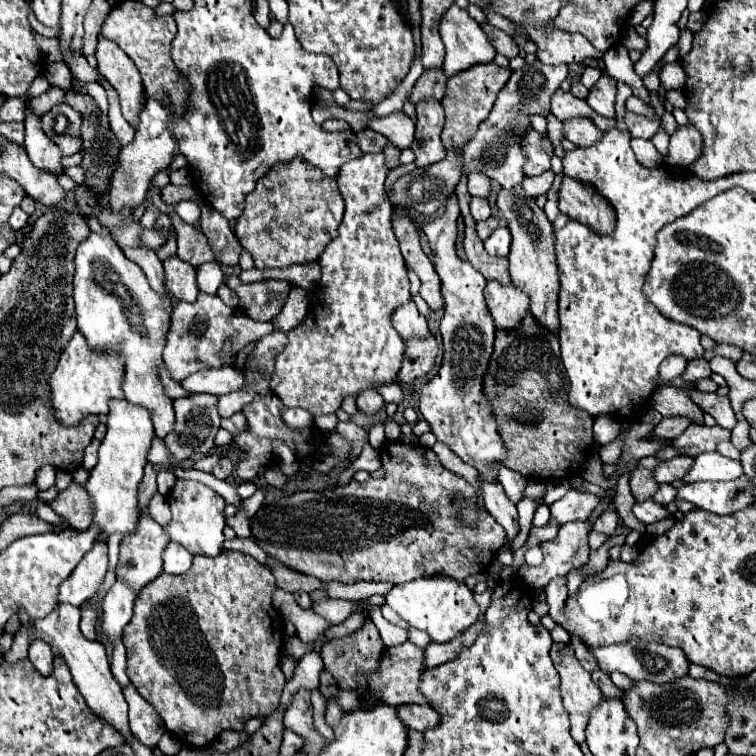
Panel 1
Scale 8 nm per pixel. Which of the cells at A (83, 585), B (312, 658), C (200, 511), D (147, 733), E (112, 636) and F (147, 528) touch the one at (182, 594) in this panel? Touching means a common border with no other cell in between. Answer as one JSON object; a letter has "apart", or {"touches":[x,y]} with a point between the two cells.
{"A":"apart","B":{"touches":[282,693]},"C":{"touches":[208,555]},"D":{"touches":[150,704]},"E":{"touches":[130,619]},"F":{"touches":[151,582]}}

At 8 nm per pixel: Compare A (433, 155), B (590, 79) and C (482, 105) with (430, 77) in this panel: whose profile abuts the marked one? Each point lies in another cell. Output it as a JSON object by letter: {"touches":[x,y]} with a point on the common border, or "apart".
{"A":{"touches":[428,98]},"B":"apart","C":{"touches":[445,90]}}

